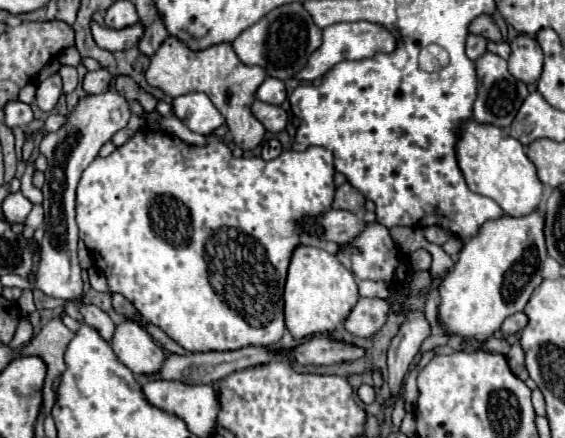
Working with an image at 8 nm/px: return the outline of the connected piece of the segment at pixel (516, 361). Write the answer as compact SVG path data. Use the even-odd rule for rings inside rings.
M512 345L512 349L510 349L510 353L508 353L508 365L516 371L516 375L522 379L522 381L526 381L528 379L528 373L526 373L526 367L524 367L524 351L518 347L518 345Z

